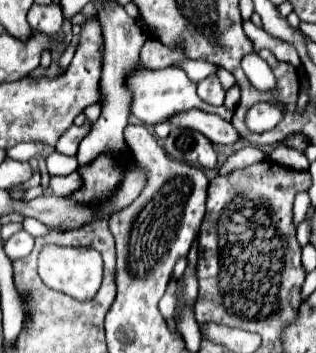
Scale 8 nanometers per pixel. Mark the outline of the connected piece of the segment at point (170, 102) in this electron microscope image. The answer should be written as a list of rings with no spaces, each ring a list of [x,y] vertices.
[[[137,65],[129,75],[127,75],[127,89],[131,91],[131,113],[143,121],[145,125],[155,125],[161,121],[167,121],[173,113],[179,111],[189,111],[189,109],[203,109],[207,113],[215,113],[225,121],[231,121],[233,111],[229,111],[224,105],[207,105],[205,101],[199,99],[197,95],[197,85],[183,73],[179,67],[167,67],[167,69],[147,69],[145,65]]]

